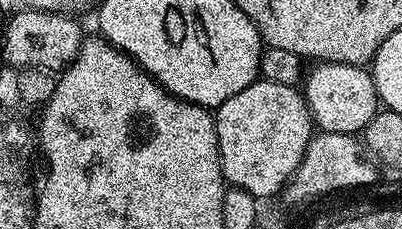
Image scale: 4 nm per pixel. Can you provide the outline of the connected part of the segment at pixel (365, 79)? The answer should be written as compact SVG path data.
M322 62L304 75L303 93L316 129L321 132L360 135L379 111L373 75L365 66L342 62Z

